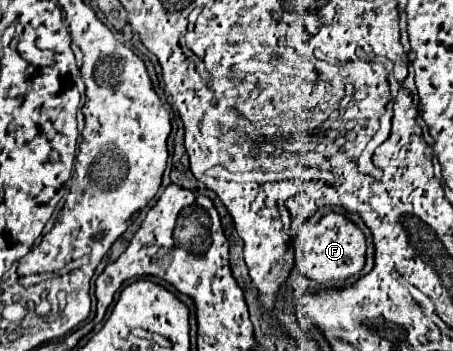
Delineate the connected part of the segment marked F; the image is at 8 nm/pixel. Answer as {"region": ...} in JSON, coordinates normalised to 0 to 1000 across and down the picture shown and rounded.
{"region":[[[722,607],[682,652],[682,681],[656,709],[651,755],[669,766],[682,795],[709,812],[762,801],[775,783],[792,778],[806,755],[806,670],[762,613]]]}

